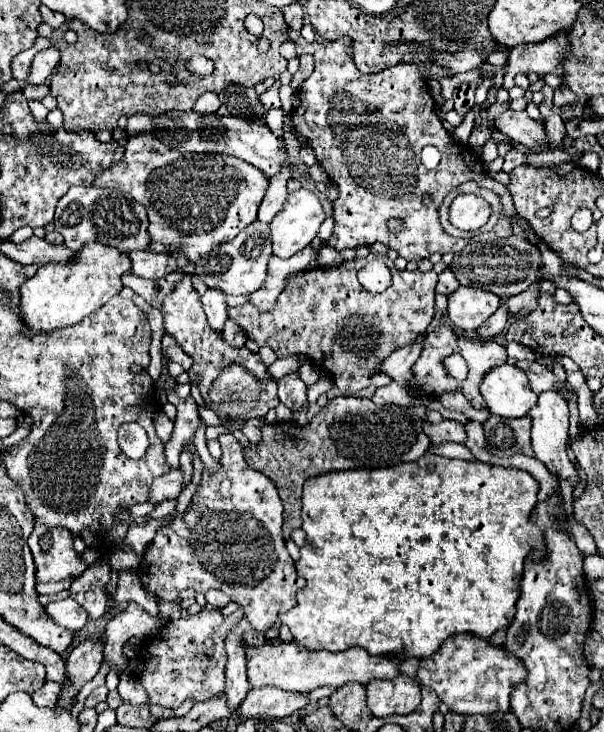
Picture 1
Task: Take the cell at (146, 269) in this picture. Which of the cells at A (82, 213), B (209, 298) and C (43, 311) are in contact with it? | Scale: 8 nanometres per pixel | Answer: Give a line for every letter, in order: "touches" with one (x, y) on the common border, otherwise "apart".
A: touches (135, 249)
B: apart
C: touches (129, 260)

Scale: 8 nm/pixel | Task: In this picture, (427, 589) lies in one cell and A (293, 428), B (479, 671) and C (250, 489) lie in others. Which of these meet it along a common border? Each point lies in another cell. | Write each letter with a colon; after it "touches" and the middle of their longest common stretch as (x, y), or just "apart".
A: touches (350, 469)
B: touches (454, 634)
C: touches (296, 592)

